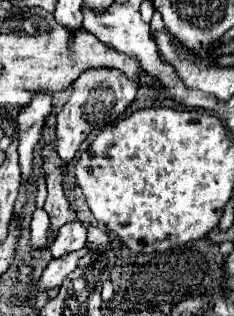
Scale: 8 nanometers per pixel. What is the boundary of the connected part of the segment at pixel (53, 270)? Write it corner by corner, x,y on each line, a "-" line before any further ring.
82,248
78,252
72,252
72,254
66,254
64,258
58,258
58,260
50,260
48,268
44,270
44,274
40,276
40,280
36,282
34,290
52,290
52,288
58,288
62,284
62,280
76,268
78,260
86,254
88,250

